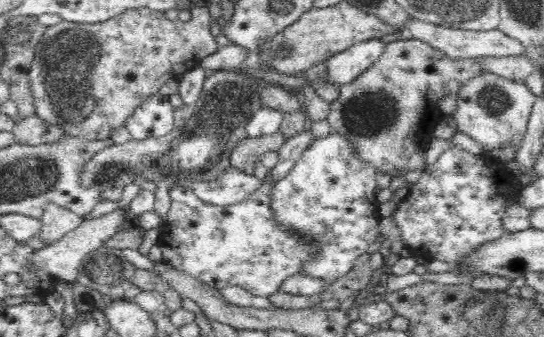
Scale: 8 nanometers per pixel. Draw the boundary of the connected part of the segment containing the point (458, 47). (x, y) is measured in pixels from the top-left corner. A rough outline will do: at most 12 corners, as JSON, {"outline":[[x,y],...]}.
{"outline":[[411,18],[408,30],[460,57],[526,56],[500,29],[471,31]]}

